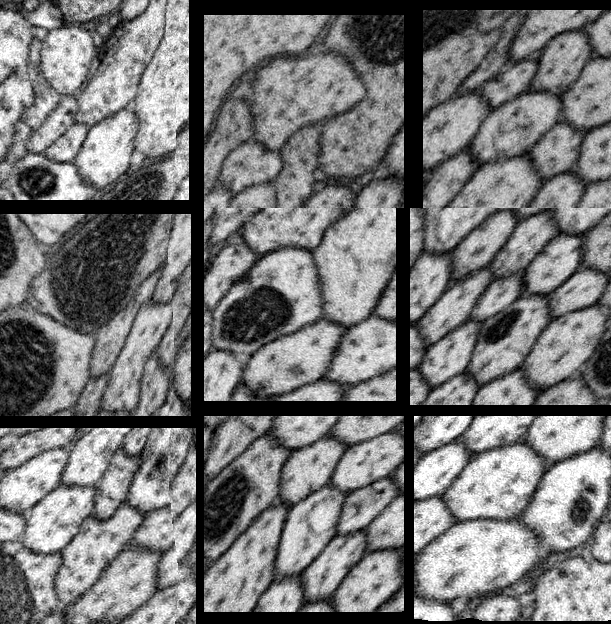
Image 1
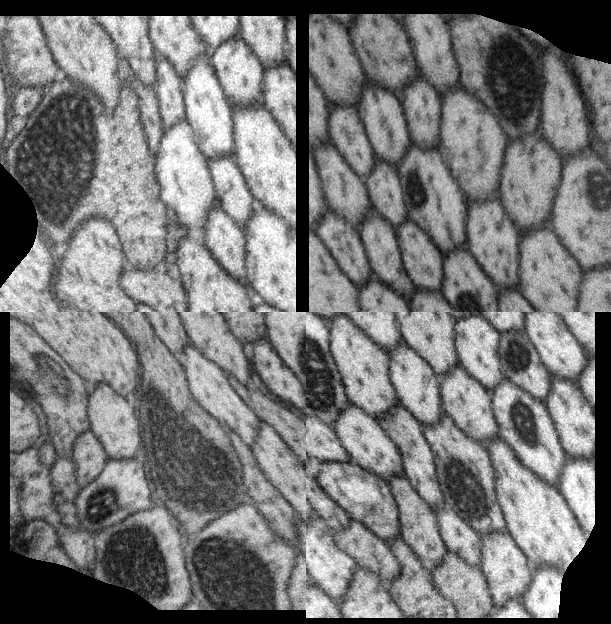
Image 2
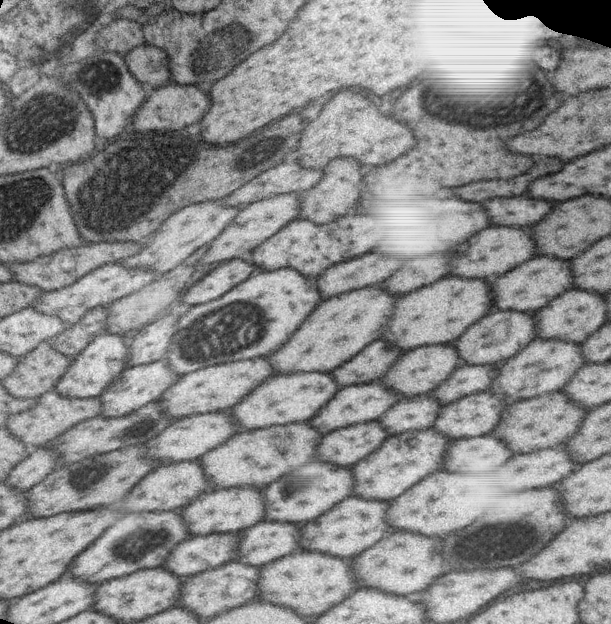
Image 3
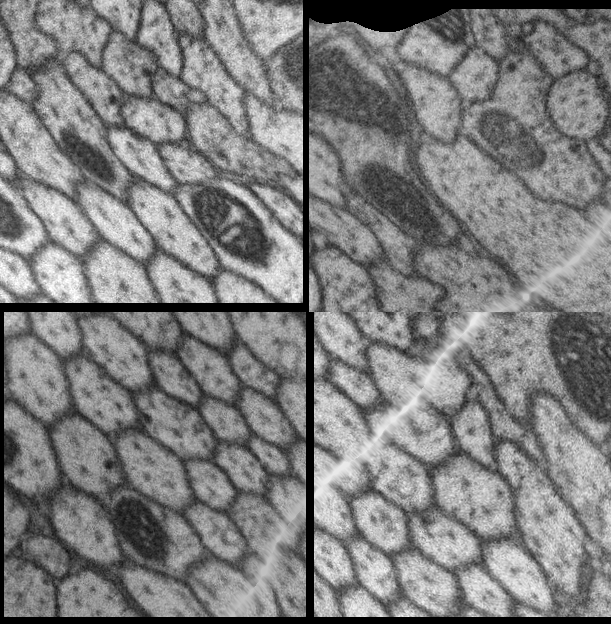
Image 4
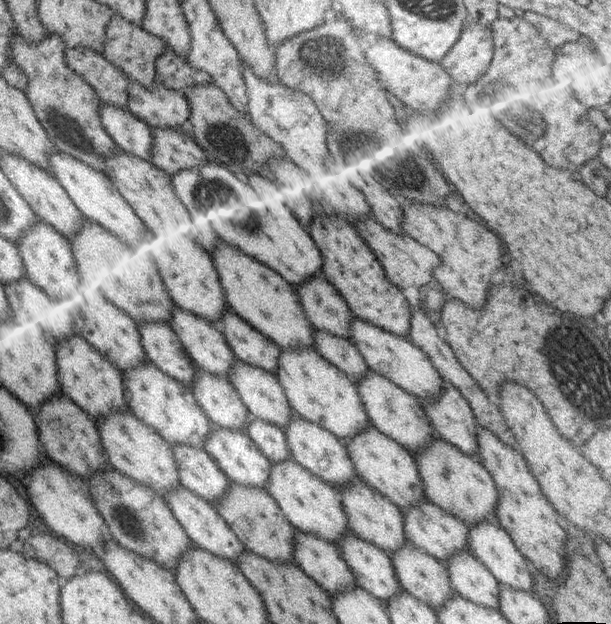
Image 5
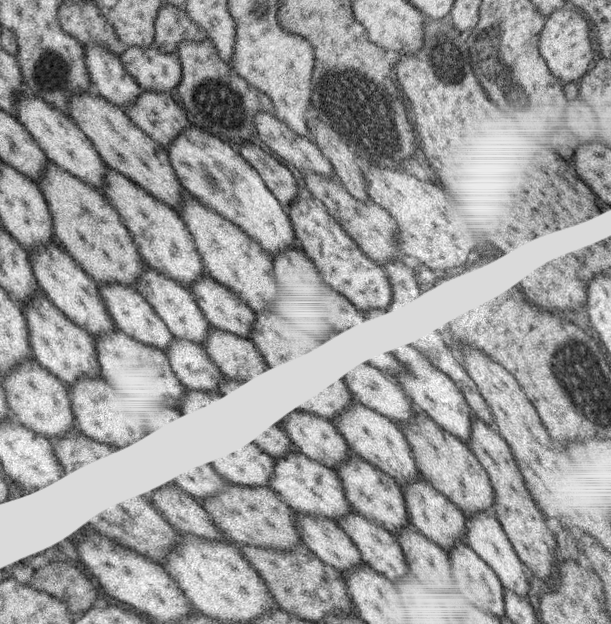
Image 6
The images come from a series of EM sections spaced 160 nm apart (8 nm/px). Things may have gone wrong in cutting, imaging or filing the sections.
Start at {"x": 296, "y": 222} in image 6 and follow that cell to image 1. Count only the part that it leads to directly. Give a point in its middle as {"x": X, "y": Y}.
{"x": 296, "y": 214}

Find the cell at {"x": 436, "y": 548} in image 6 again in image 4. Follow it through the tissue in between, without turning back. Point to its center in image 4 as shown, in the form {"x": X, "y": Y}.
{"x": 422, "y": 582}

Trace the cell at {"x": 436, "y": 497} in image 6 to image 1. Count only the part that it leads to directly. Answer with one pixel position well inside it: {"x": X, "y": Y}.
{"x": 597, "y": 98}

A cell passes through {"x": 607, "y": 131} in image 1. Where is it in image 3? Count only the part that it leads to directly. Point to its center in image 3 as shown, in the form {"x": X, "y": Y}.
{"x": 574, "y": 316}

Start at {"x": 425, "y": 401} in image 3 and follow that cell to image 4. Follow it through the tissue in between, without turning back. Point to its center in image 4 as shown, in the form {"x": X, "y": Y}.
{"x": 223, "y": 420}

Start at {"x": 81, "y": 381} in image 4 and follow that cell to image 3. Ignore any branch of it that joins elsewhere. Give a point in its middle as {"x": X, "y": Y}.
{"x": 355, "y": 524}

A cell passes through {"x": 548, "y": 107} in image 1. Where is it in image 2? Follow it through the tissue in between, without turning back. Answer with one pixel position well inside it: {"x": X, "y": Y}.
{"x": 210, "y": 112}

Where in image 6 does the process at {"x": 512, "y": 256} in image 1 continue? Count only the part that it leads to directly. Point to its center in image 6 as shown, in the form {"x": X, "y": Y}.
{"x": 269, "y": 437}

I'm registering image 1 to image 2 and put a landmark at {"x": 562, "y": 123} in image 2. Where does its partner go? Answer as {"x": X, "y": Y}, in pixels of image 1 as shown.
{"x": 602, "y": 446}

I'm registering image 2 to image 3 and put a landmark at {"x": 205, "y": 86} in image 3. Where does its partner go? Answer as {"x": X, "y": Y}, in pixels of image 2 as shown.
{"x": 102, "y": 412}

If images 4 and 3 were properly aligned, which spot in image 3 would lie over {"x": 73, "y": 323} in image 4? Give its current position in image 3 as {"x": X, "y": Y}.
{"x": 238, "y": 533}

